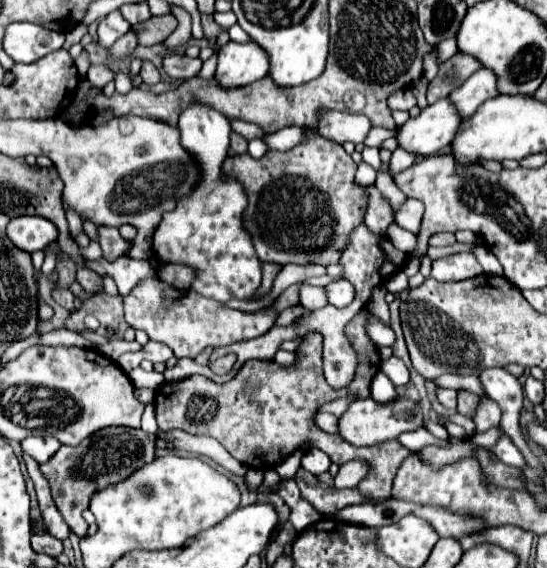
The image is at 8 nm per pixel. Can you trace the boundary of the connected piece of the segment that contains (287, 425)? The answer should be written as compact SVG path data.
M357 313L351 323L347 323L347 339L357 353L357 371L351 385L343 389L331 389L323 377L321 369L321 345L323 335L307 333L301 347L297 349L299 365L281 367L275 361L259 361L251 359L243 365L235 379L225 385L217 385L207 377L191 375L183 381L171 381L159 385L155 389L155 417L161 431L183 429L187 433L211 435L217 439L239 463L257 469L277 467L285 457L289 457L303 443L311 443L313 447L325 451L333 463L347 463L353 459L361 459L369 465L369 473L357 486L361 493L375 499L385 499L391 493L391 481L399 465L405 457L411 455L407 447L399 441L381 443L375 447L355 447L339 435L329 435L315 425L315 413L323 403L329 403L337 397L361 395L369 397L369 385L373 375L379 369L379 353L377 347L365 333L365 313Z

